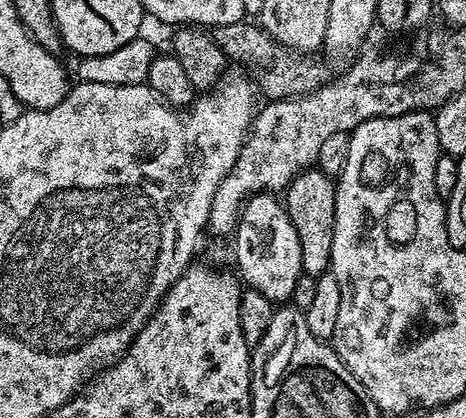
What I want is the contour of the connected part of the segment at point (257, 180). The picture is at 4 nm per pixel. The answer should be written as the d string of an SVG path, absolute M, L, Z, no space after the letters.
M372 42L363 45L357 52L346 71L334 82L329 81L321 88L308 93L307 96L297 96L294 99L267 101L253 116L252 125L244 146L239 152L238 161L234 162L230 174L222 180L218 191L214 194L211 212L208 215L207 233L216 236L233 235L236 224L240 220L240 212L248 197L262 194L276 194L285 191L290 181L300 172L307 171L315 165L316 158L322 148L322 142L338 132L351 133L362 122L374 117L400 117L402 114L422 112L420 106L420 90L428 78L429 57L425 53L414 52L404 56L388 54L377 56Z

